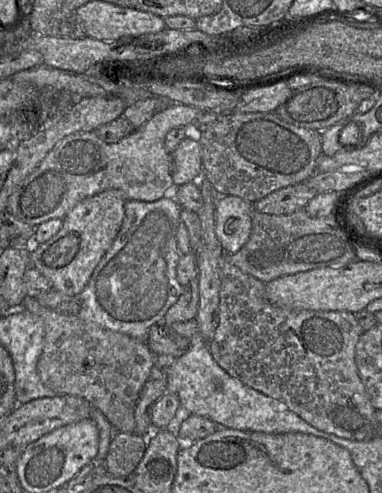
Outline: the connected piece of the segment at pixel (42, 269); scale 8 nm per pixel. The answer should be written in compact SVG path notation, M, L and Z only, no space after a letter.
M108 189L108 190L104 190L102 192L99 192L91 197L86 198L85 200L81 201L80 203L78 203L63 219L63 226L62 228L58 231L58 233L56 235L54 235L50 240L48 240L45 243L42 244L38 244L36 241L35 243L33 243L32 246L15 246L15 247L26 247L26 249L28 249L31 254L30 254L30 258L31 258L31 265L32 268L35 268L37 271L39 271L44 277L46 277L48 279L48 281L51 283L53 290L62 292L64 294L67 295L78 295L79 293L81 293L81 291L85 288L85 286L87 285L94 269L96 268L96 266L99 264L100 260L103 258L103 256L106 254L106 252L109 250L109 248L111 247L111 245L113 244L116 236L118 235L124 217L125 217L125 204L127 202L127 198L125 197L123 191L119 190L119 189Z

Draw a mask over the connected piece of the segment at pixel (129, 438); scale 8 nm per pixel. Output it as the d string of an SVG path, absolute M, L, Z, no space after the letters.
M116 432L104 459L107 472L114 477L130 475L142 460L147 439L135 433Z

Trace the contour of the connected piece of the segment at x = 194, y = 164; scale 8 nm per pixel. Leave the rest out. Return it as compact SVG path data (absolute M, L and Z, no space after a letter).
M186 137L172 152L172 179L175 186L203 176L202 146L197 139Z

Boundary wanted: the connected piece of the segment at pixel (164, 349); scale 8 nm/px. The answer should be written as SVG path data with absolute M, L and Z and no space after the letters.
M154 324L149 328L148 347L155 355L170 355L175 358L183 355L190 346L190 340L170 330L166 325Z

